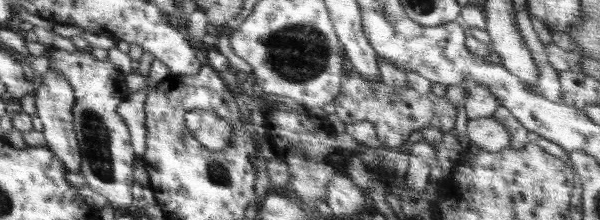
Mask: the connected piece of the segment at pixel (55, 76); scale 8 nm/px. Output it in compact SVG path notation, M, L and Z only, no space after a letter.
M48 69L42 75L41 85L37 89L36 116L39 116L43 124L43 137L45 137L45 147L53 151L70 173L80 173L81 156L78 148L75 129L73 128L73 104L75 104L75 91L71 83L61 73Z

